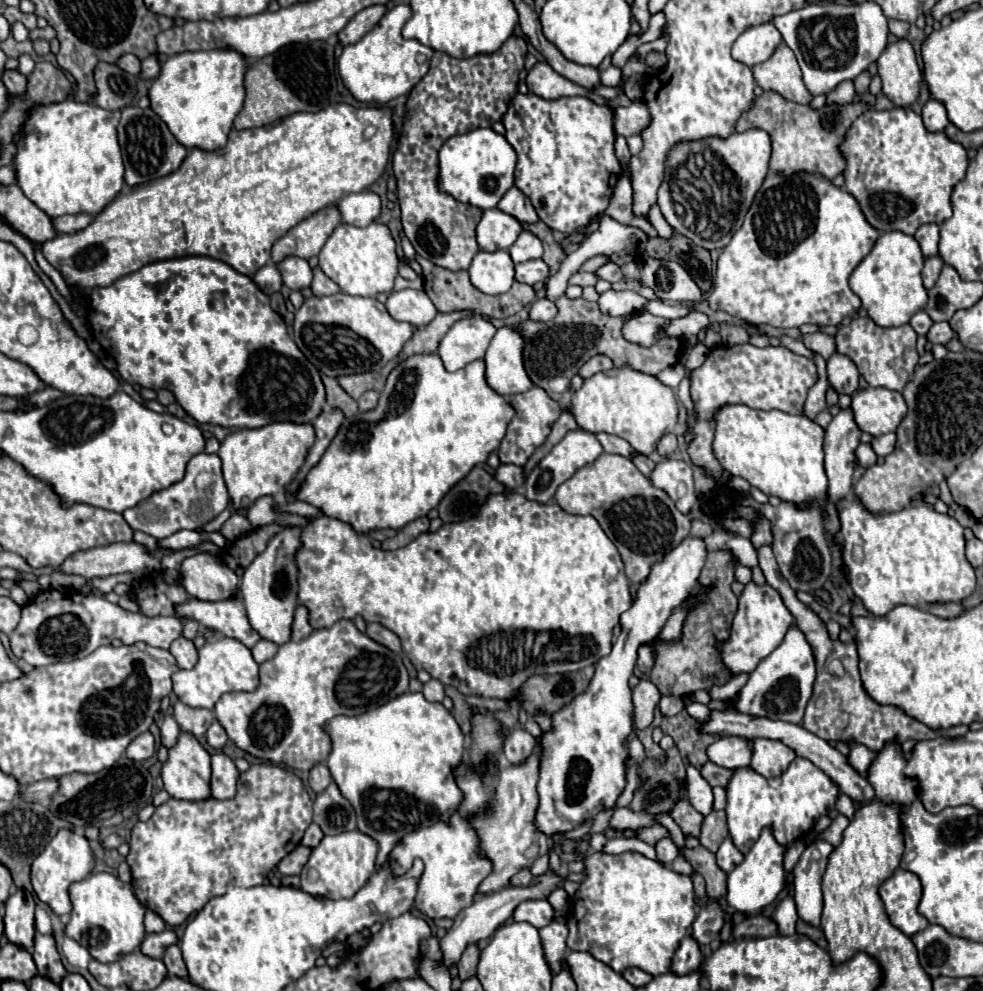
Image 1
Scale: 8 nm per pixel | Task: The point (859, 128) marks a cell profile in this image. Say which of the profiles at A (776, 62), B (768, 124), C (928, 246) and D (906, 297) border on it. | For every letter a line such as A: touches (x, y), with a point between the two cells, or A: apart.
A: apart
B: touches (843, 138)
C: touches (925, 223)
D: touches (898, 230)

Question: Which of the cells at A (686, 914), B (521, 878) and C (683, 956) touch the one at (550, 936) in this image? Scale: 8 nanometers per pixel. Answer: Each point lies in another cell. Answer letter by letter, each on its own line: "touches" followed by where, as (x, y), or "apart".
A: touches (567, 936)
B: apart
C: apart

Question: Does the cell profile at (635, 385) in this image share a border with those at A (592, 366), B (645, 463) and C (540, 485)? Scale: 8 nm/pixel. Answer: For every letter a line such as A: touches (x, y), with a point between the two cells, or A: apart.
A: touches (599, 372)
B: touches (643, 454)
C: touches (587, 431)

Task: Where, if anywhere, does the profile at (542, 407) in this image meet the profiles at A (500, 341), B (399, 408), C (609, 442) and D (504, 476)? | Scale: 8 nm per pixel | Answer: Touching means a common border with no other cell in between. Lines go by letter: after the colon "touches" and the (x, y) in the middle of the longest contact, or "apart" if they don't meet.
A: touches (520, 392)
B: touches (507, 424)
C: apart
D: touches (511, 463)

